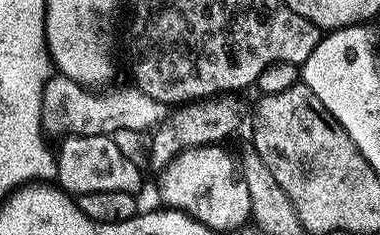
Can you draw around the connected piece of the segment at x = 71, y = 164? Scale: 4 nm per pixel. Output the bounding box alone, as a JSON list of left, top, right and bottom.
[55,136,141,195]

